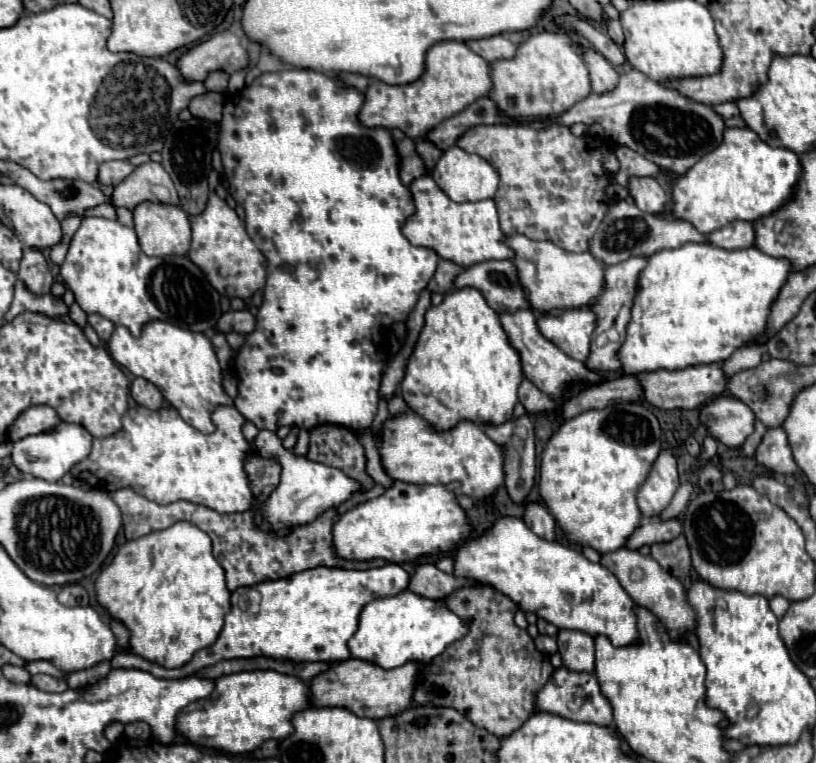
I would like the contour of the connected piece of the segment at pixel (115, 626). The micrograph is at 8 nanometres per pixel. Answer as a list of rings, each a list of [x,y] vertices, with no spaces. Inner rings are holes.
[[[111,621],[111,631],[115,633],[115,637],[117,637],[117,643],[123,647],[123,649],[127,649],[127,641],[129,641],[129,631],[119,623],[119,621]]]

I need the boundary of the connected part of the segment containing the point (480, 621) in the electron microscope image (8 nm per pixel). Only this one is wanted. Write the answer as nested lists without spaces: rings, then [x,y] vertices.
[[[473,585],[463,587],[449,595],[445,599],[445,605],[455,611],[459,617],[463,617],[465,623],[469,623],[469,633],[459,639],[455,649],[447,647],[441,655],[437,655],[431,663],[419,669],[417,683],[413,691],[413,703],[415,705],[435,705],[435,707],[453,707],[461,711],[471,723],[477,727],[485,727],[489,733],[497,737],[507,737],[515,729],[523,725],[533,713],[535,713],[535,693],[541,689],[541,685],[547,683],[547,679],[553,673],[553,667],[549,663],[549,657],[539,653],[533,645],[533,639],[527,635],[525,629],[519,629],[513,623],[513,611],[517,611],[517,605],[513,609],[513,601],[501,593],[497,593],[489,585]]]

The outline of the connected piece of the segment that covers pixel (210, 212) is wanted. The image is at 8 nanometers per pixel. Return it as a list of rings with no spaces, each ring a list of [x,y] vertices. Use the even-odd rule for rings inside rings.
[[[215,193],[209,195],[207,207],[201,215],[189,215],[193,241],[189,249],[189,259],[205,271],[205,277],[213,287],[225,297],[251,297],[257,289],[265,287],[265,257],[253,239],[247,235],[245,223],[237,217],[237,213]]]

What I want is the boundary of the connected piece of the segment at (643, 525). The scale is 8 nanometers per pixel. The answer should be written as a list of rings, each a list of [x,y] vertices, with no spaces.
[[[643,517],[637,525],[637,531],[633,531],[633,535],[627,539],[625,547],[637,551],[643,545],[671,541],[677,535],[681,535],[681,523],[677,519],[663,521],[661,517]]]

